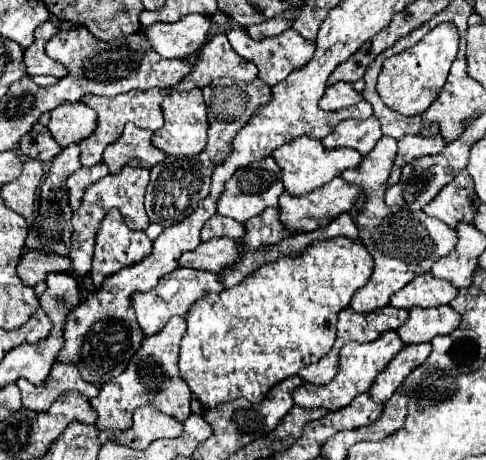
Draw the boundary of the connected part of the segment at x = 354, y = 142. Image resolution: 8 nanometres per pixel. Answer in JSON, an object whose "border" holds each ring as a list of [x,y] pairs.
{"border":[[[370,116],[366,120],[344,120],[338,124],[338,128],[324,136],[320,142],[326,150],[334,150],[336,146],[348,146],[358,150],[360,154],[368,154],[376,142],[382,138],[380,122]]]}

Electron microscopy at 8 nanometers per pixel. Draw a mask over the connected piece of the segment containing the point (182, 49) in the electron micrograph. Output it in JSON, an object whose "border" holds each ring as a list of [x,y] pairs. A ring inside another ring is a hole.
{"border":[[[188,14],[174,24],[160,24],[140,28],[140,32],[148,38],[152,50],[156,50],[162,58],[190,58],[200,46],[206,42],[206,34],[210,30],[210,20],[202,14]]]}

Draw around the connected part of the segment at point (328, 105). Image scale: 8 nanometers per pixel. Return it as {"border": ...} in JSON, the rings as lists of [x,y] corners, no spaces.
{"border":[[[336,82],[326,88],[324,96],[320,98],[320,108],[324,110],[340,110],[352,104],[358,104],[362,96],[352,88],[352,84],[346,82]]]}

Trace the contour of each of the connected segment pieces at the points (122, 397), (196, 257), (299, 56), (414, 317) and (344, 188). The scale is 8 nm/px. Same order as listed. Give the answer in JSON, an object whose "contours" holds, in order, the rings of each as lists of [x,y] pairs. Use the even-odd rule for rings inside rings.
{"contours":[[[[170,318],[160,334],[146,336],[140,350],[132,356],[126,370],[100,388],[100,394],[90,400],[92,410],[98,414],[96,428],[100,430],[128,430],[132,426],[132,414],[136,408],[150,404],[160,412],[184,422],[190,416],[190,390],[178,368],[180,338],[186,330],[184,318]]],[[[214,238],[214,240],[202,242],[196,250],[184,252],[178,264],[196,268],[196,270],[206,270],[206,272],[220,272],[238,260],[242,252],[242,248],[238,250],[238,244],[240,240]]],[[[236,26],[228,32],[228,40],[232,44],[232,48],[246,60],[252,60],[258,66],[258,78],[268,84],[268,86],[276,86],[280,84],[292,70],[302,68],[304,64],[308,64],[308,60],[314,54],[314,44],[312,42],[304,42],[304,38],[300,38],[300,34],[296,34],[294,30],[284,30],[284,34],[272,36],[272,38],[262,38],[262,40],[254,40],[246,34],[244,28]]],[[[452,306],[412,308],[408,320],[396,330],[404,344],[430,342],[438,334],[450,334],[460,324],[460,314]]],[[[334,178],[332,182],[316,188],[312,194],[304,194],[304,196],[290,196],[290,194],[282,194],[280,202],[278,202],[278,210],[280,210],[280,222],[284,224],[284,228],[288,232],[310,232],[316,228],[326,226],[330,220],[334,220],[338,214],[346,212],[352,208],[354,200],[360,196],[360,188],[346,184],[340,178]]]]}

